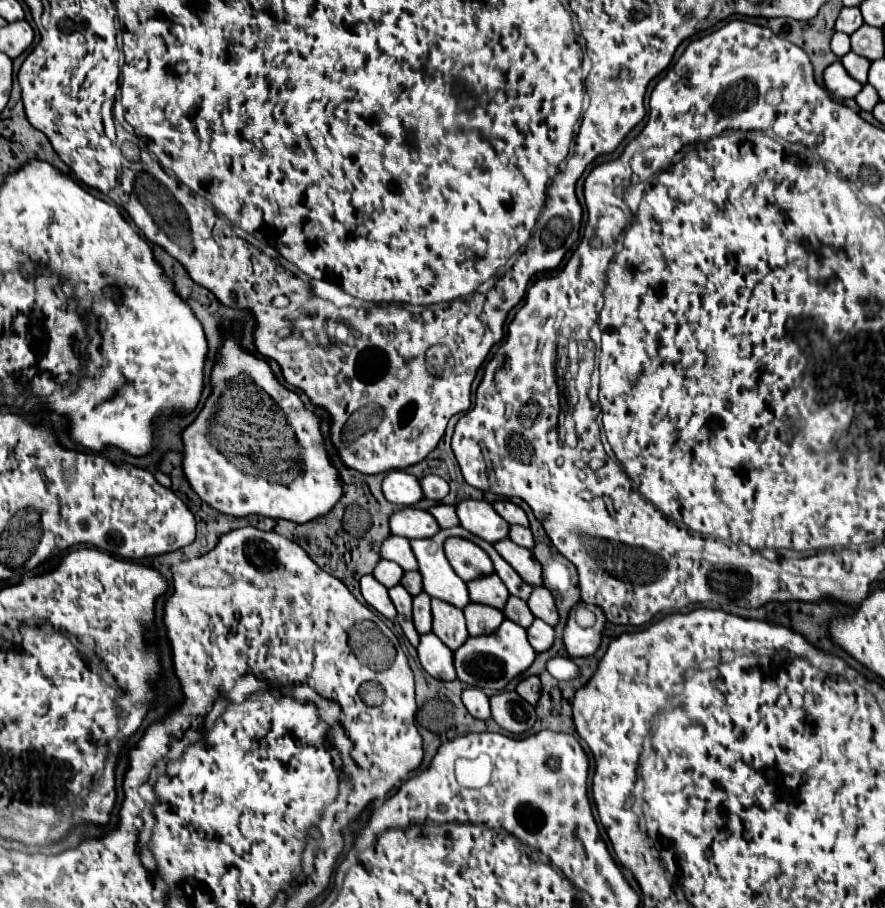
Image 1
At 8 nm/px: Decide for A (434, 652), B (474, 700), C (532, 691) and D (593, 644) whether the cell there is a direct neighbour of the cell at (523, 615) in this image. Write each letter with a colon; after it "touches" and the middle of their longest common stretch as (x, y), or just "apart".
A: apart
B: apart
C: apart
D: apart

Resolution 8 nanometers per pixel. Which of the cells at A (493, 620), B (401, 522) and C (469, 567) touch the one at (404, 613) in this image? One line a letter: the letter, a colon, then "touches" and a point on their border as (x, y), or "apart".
A: apart
B: apart
C: apart

